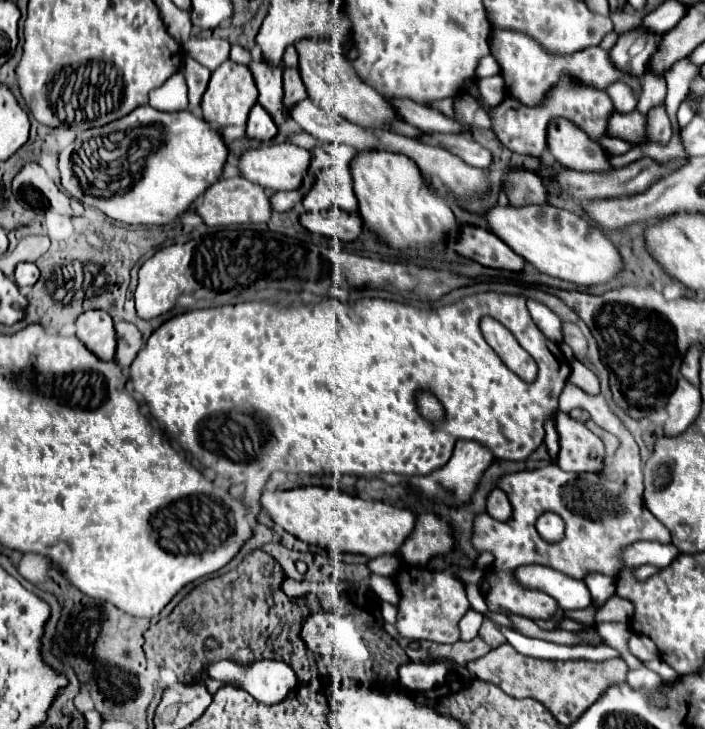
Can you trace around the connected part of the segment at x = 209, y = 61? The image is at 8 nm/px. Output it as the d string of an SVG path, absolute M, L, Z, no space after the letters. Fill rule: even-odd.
M190 39L188 43L184 43L184 51L200 65L214 71L220 63L228 59L230 43L224 39Z

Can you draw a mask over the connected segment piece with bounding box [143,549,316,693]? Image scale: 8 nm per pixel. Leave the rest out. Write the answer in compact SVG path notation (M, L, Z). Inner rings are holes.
M256 549L256 553L248 555L234 571L198 585L176 605L170 617L152 625L144 638L153 640L153 645L145 641L143 651L148 665L158 669L158 673L152 673L162 682L162 688L158 689L156 681L156 693L161 693L178 682L178 679L184 683L190 679L186 675L200 675L204 665L210 661L214 663L216 659L232 659L242 665L260 659L288 661L288 665L296 671L298 683L310 683L316 677L316 667L312 667L308 659L306 645L302 645L302 639L298 639L300 621L306 617L302 607L306 605L304 601L288 597L282 591L284 579L286 573L282 567L278 567L278 563L268 553ZM208 637L216 637L222 647L216 651L204 651L204 641Z

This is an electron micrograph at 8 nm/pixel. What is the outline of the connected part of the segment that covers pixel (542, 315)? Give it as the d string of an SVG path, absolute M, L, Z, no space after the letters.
M528 299L528 311L530 311L534 323L538 325L538 329L540 329L550 341L562 343L564 333L562 333L562 321L558 319L558 315L554 315L546 305L542 305L542 303L534 301L534 299Z

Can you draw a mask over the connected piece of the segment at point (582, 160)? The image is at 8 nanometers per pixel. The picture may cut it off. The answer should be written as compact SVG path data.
M562 119L548 129L548 149L566 169L580 173L608 173L614 169L596 141L590 141L582 129Z

